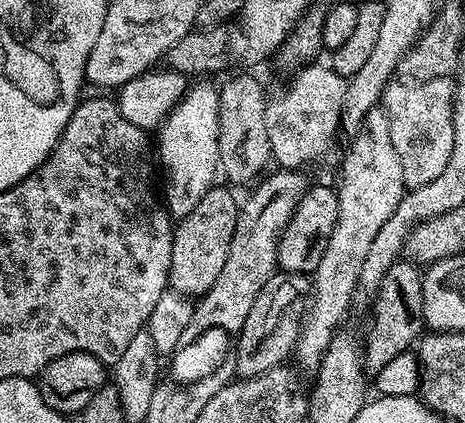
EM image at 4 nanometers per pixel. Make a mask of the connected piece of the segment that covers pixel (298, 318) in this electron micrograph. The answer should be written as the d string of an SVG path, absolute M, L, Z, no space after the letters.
M278 270L272 278L268 278L268 282L264 282L264 290L256 294L256 302L252 302L252 310L248 310L244 326L236 332L238 349L232 353L235 377L247 380L256 374L264 374L285 365L291 359L311 292L311 277L301 272Z

